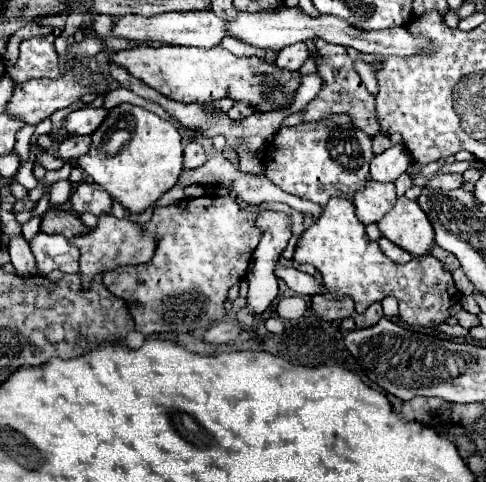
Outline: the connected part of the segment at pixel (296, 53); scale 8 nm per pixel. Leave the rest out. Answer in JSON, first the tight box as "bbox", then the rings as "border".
{"bbox":[276,42,310,70],"border":[[[296,42],[296,44],[280,50],[280,54],[278,54],[278,58],[276,58],[276,64],[278,64],[280,68],[298,70],[308,58],[310,58],[308,46],[306,46],[304,42]]]}

